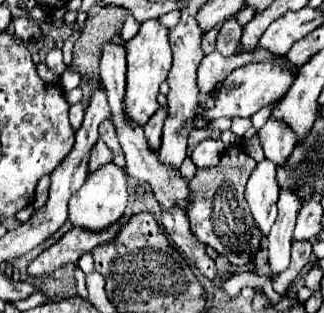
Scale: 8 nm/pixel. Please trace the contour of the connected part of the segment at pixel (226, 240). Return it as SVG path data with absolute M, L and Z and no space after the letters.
M233 146L225 150L217 166L197 170L195 178L191 180L191 204L187 212L191 232L197 236L199 242L211 246L217 254L227 256L233 266L243 266L251 262L263 240L261 230L257 230L257 224L253 222L249 206L243 198L247 178L255 166L257 162L241 146Z

